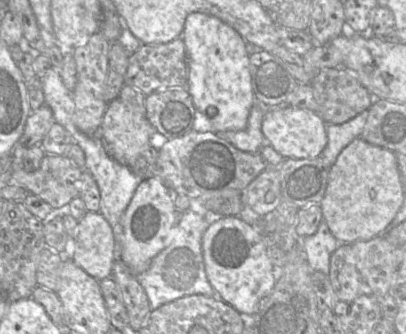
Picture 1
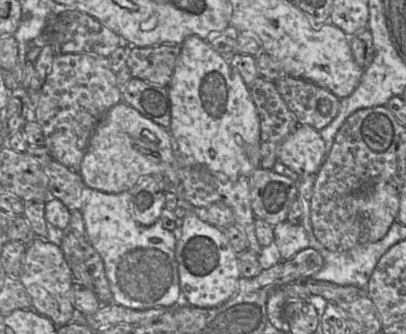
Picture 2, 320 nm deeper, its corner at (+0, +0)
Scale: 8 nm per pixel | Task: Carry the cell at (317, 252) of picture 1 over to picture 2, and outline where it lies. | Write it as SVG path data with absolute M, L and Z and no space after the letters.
M287 220L274 227L274 244L277 246L282 260L290 260L298 252L310 247L303 226L301 224L293 225Z

